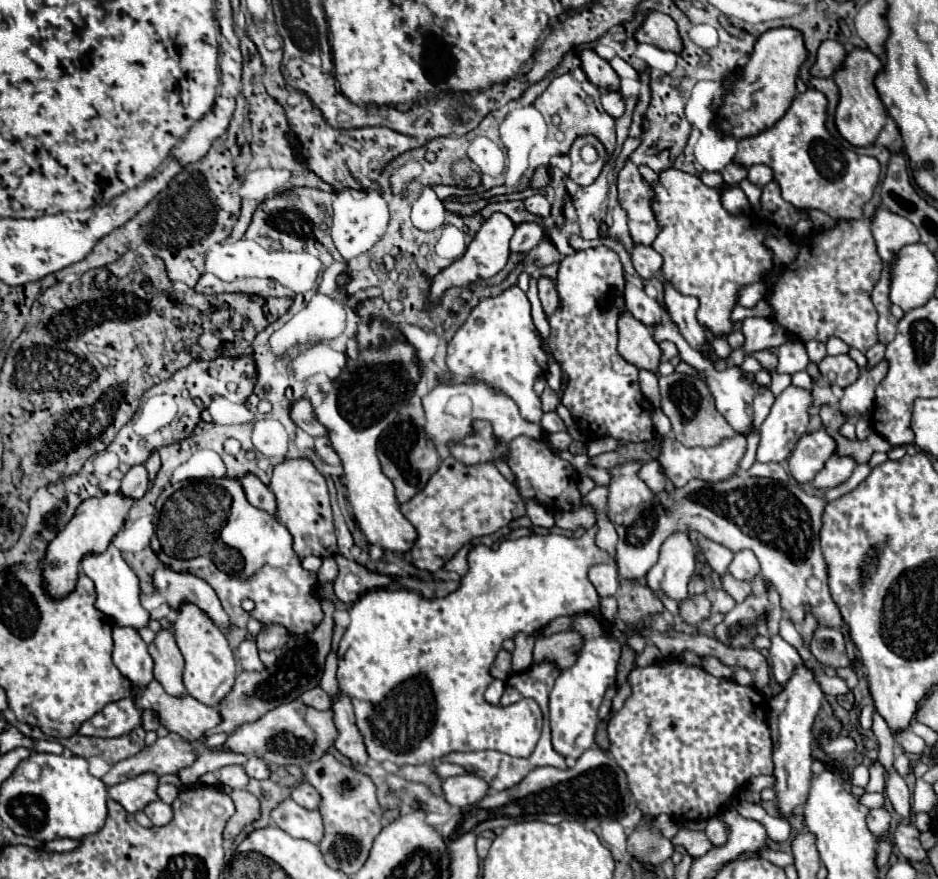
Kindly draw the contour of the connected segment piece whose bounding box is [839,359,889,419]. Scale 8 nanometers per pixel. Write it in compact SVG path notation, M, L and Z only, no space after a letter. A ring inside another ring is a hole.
M883 359L881 363L877 363L877 367L871 367L869 371L861 369L857 381L851 383L849 387L845 387L845 393L839 401L839 409L851 419L859 419L865 411L871 411L873 399L875 399L875 389L879 385L879 381L885 377L887 369L889 369L887 359Z

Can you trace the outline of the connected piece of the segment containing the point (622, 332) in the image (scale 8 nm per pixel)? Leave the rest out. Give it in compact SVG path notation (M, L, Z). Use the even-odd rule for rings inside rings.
M629 311L619 317L619 353L637 369L657 371L661 359L661 347L653 341L651 327L645 327L639 319L633 319Z

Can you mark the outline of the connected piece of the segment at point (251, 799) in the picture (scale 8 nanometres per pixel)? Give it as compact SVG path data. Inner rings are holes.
M233 789L229 793L229 797L233 799L237 811L227 821L225 831L223 831L223 837L225 839L235 839L239 835L239 831L247 823L251 823L251 821L255 821L259 817L259 801L257 801L255 795L251 795L249 791L243 791L243 789Z

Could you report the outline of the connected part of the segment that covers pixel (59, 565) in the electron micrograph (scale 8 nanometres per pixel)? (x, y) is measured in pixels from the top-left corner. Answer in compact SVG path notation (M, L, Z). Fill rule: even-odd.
M121 491L117 493L101 493L97 497L85 499L77 511L75 517L67 523L67 527L49 543L47 553L45 553L45 563L43 563L43 577L45 577L45 587L53 597L63 597L69 591L73 591L77 573L79 573L79 561L87 553L101 553L107 549L111 543L113 535L119 531L123 525L129 509L133 505L133 499L123 495Z

